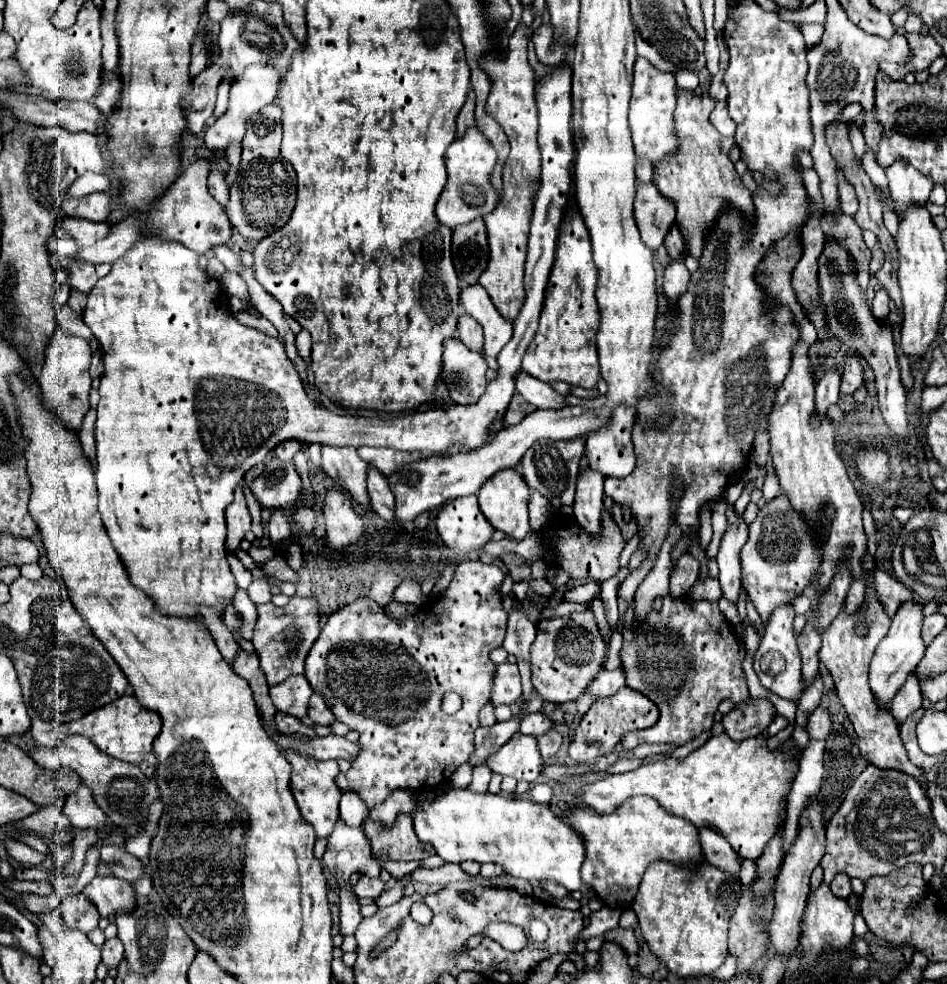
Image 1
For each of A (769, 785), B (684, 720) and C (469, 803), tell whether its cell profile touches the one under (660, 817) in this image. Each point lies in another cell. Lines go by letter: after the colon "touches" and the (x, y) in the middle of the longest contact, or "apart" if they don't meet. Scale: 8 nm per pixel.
A: touches (647, 796)
B: apart
C: touches (583, 846)

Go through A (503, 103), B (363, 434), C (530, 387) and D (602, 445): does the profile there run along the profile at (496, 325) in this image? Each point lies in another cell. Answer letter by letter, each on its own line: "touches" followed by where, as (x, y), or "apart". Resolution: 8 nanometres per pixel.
A: touches (494, 304)
B: touches (508, 340)
C: apart
D: apart

